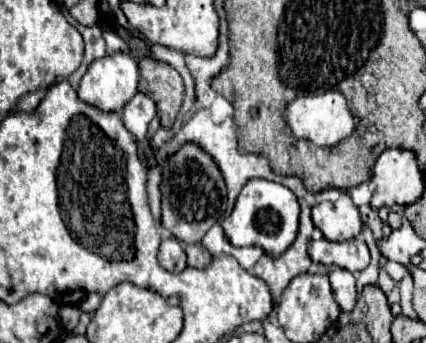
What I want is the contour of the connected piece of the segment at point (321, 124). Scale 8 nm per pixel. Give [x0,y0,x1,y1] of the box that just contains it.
[286,91,356,145]

